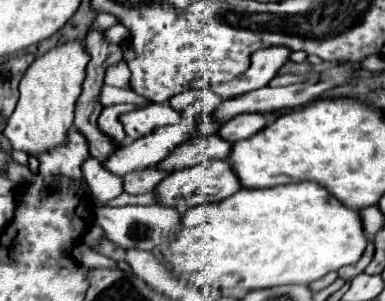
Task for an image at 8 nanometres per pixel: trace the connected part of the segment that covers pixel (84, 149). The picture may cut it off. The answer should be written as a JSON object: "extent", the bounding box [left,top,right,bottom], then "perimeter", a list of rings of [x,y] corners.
{"extent":[37,128,89,182],"perimeter":[[[75,128],[71,130],[71,138],[67,138],[67,146],[59,146],[59,150],[47,150],[47,154],[37,154],[39,160],[39,176],[65,176],[73,182],[83,180],[81,164],[89,160],[87,138]]]}

